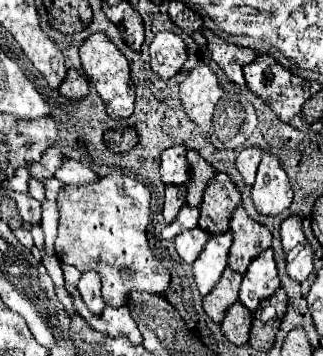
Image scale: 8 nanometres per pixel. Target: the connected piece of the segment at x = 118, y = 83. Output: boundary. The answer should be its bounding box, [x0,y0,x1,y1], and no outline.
[80,34,134,120]

